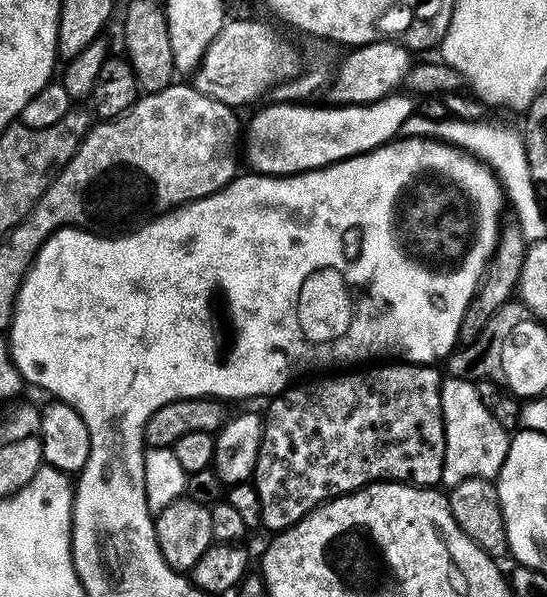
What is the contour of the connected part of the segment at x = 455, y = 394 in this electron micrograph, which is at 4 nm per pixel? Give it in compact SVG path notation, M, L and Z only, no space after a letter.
M472 380L462 381L466 382L445 381L442 386L445 445L444 476L442 482L445 487L448 485L448 488L454 488L466 480L474 480L475 478L499 479L509 454L513 453L514 450L511 440L508 439L507 432L504 431L503 424L492 415L491 408L484 403L484 398L480 395L478 388L480 386Z

